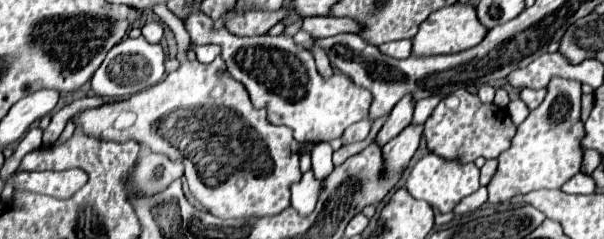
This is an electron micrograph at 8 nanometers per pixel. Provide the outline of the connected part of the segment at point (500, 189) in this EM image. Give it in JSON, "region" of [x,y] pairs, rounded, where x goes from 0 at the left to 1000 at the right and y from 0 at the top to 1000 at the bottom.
{"region":[[[921,322],[904,364],[897,439],[858,523],[848,607],[825,657],[825,715],[808,774],[808,841],[834,849],[858,808],[884,791],[927,791],[944,741],[960,724],[967,515],[960,506],[960,347]]]}

